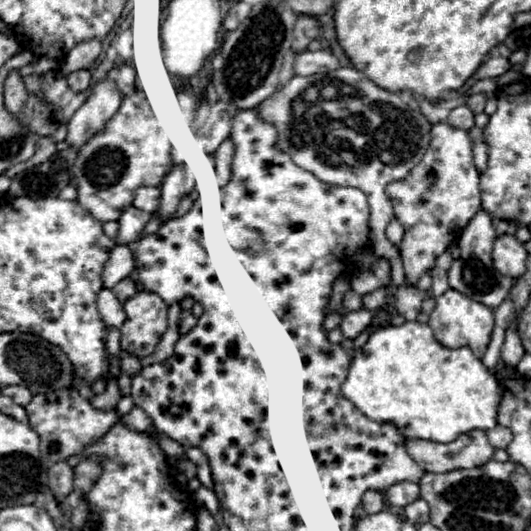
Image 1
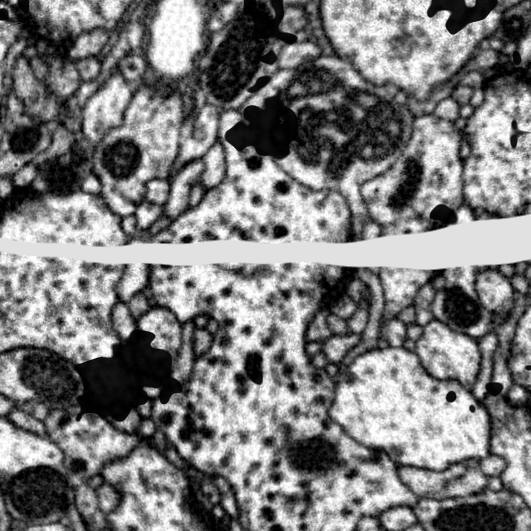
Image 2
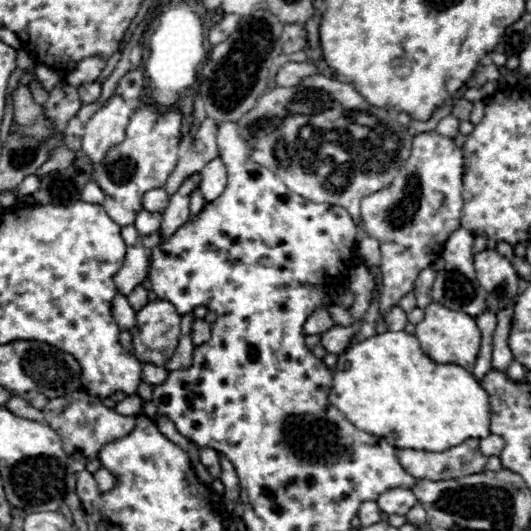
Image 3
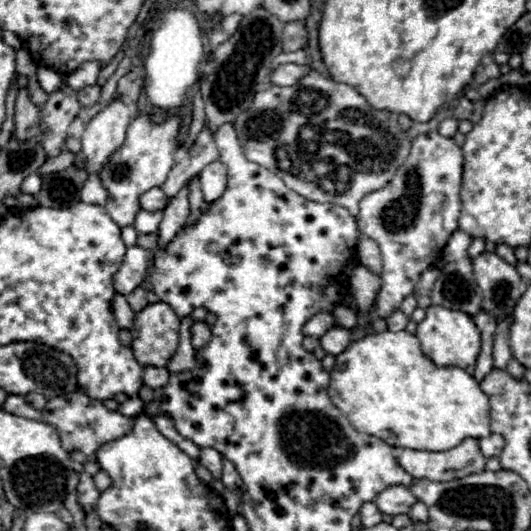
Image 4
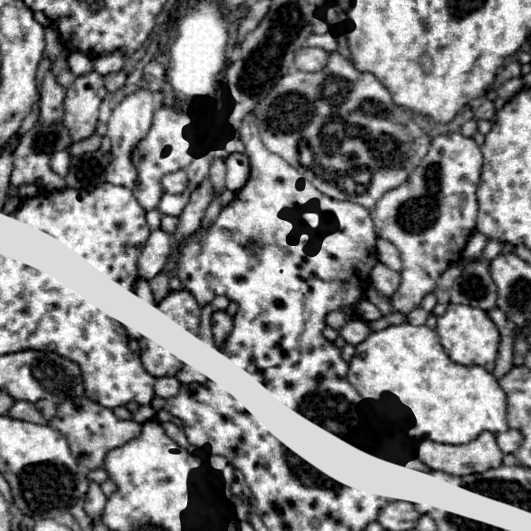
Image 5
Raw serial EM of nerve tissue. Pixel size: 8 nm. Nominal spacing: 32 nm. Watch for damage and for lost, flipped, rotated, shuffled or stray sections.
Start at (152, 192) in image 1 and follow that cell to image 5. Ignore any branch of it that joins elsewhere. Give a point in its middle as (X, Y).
(176, 183)

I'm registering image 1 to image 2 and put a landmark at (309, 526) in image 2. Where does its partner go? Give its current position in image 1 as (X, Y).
(290, 507)

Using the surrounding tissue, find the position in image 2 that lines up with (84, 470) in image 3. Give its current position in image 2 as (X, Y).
(84, 486)

